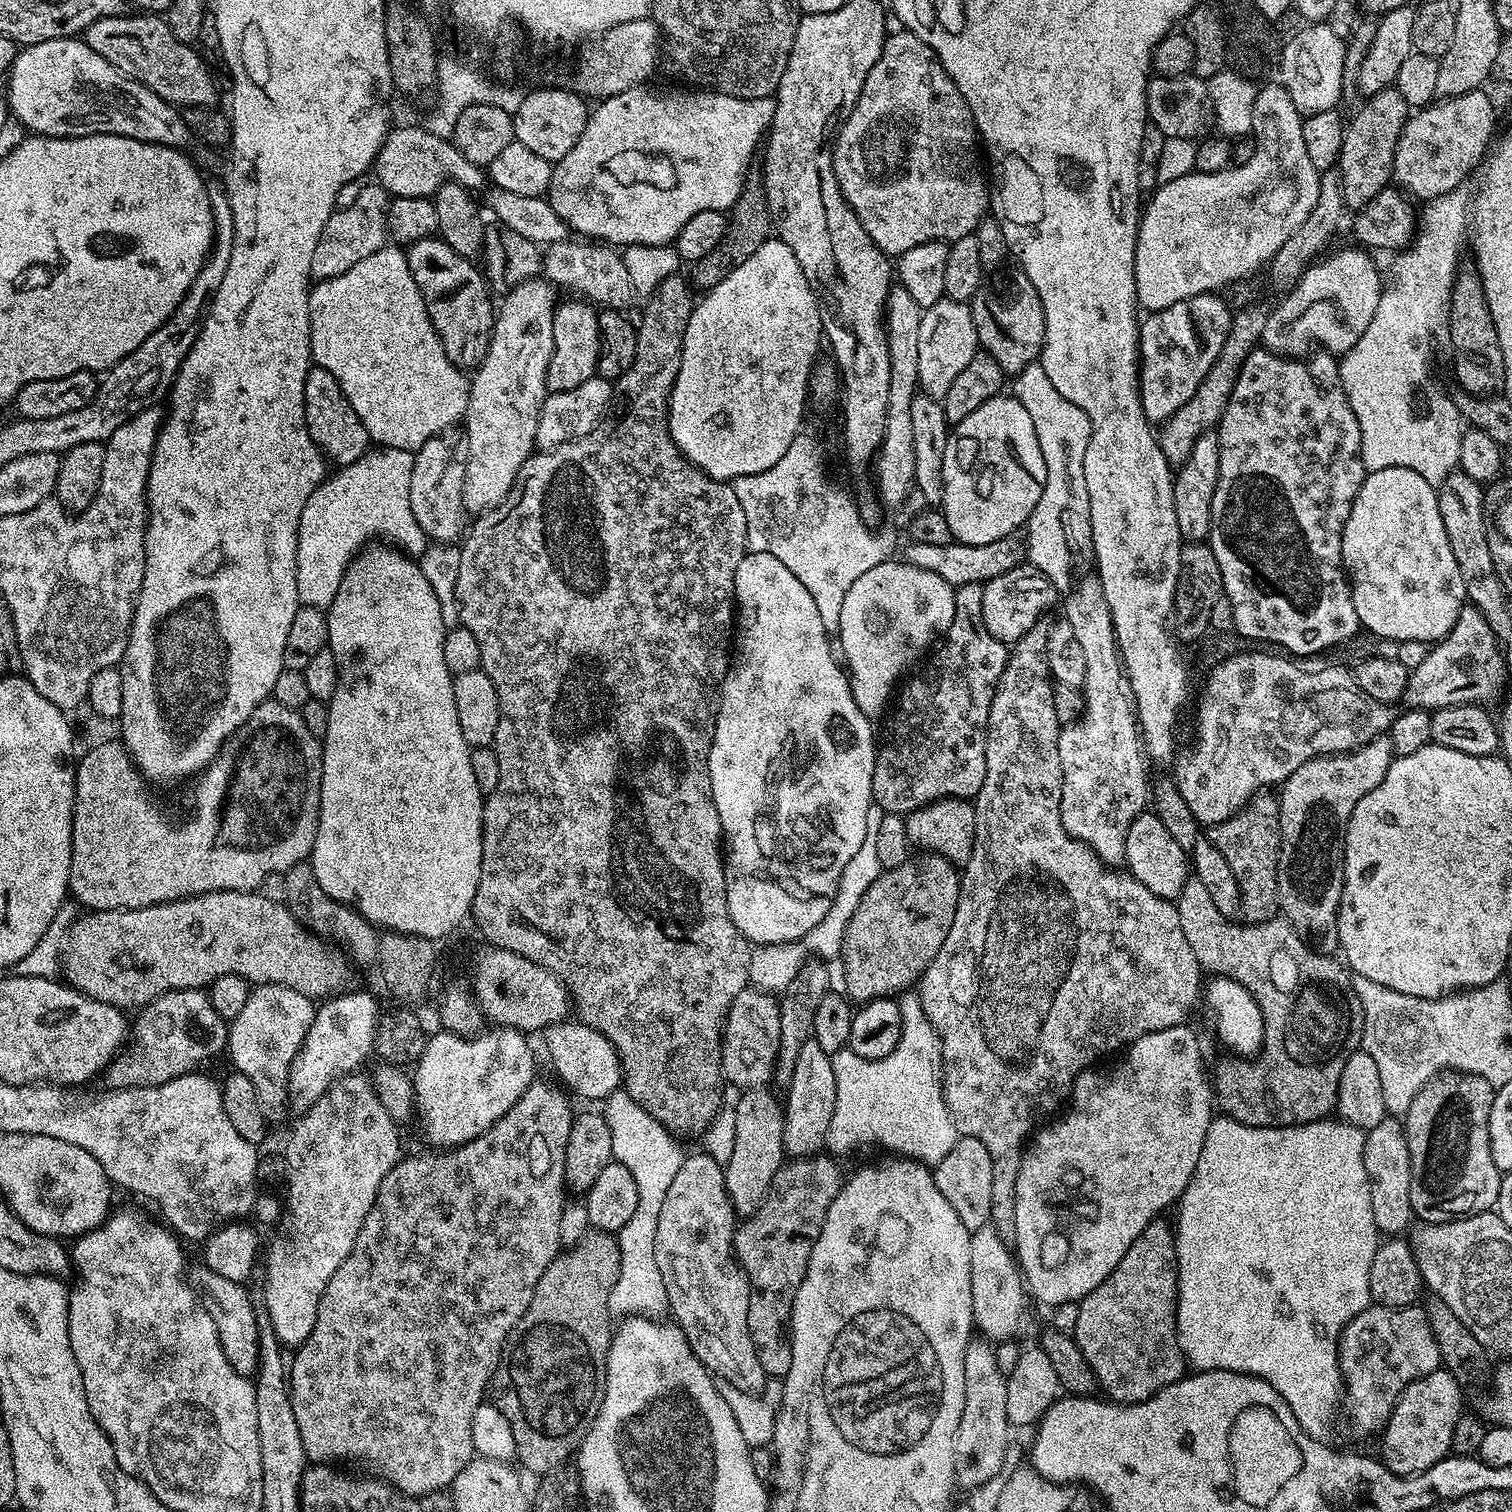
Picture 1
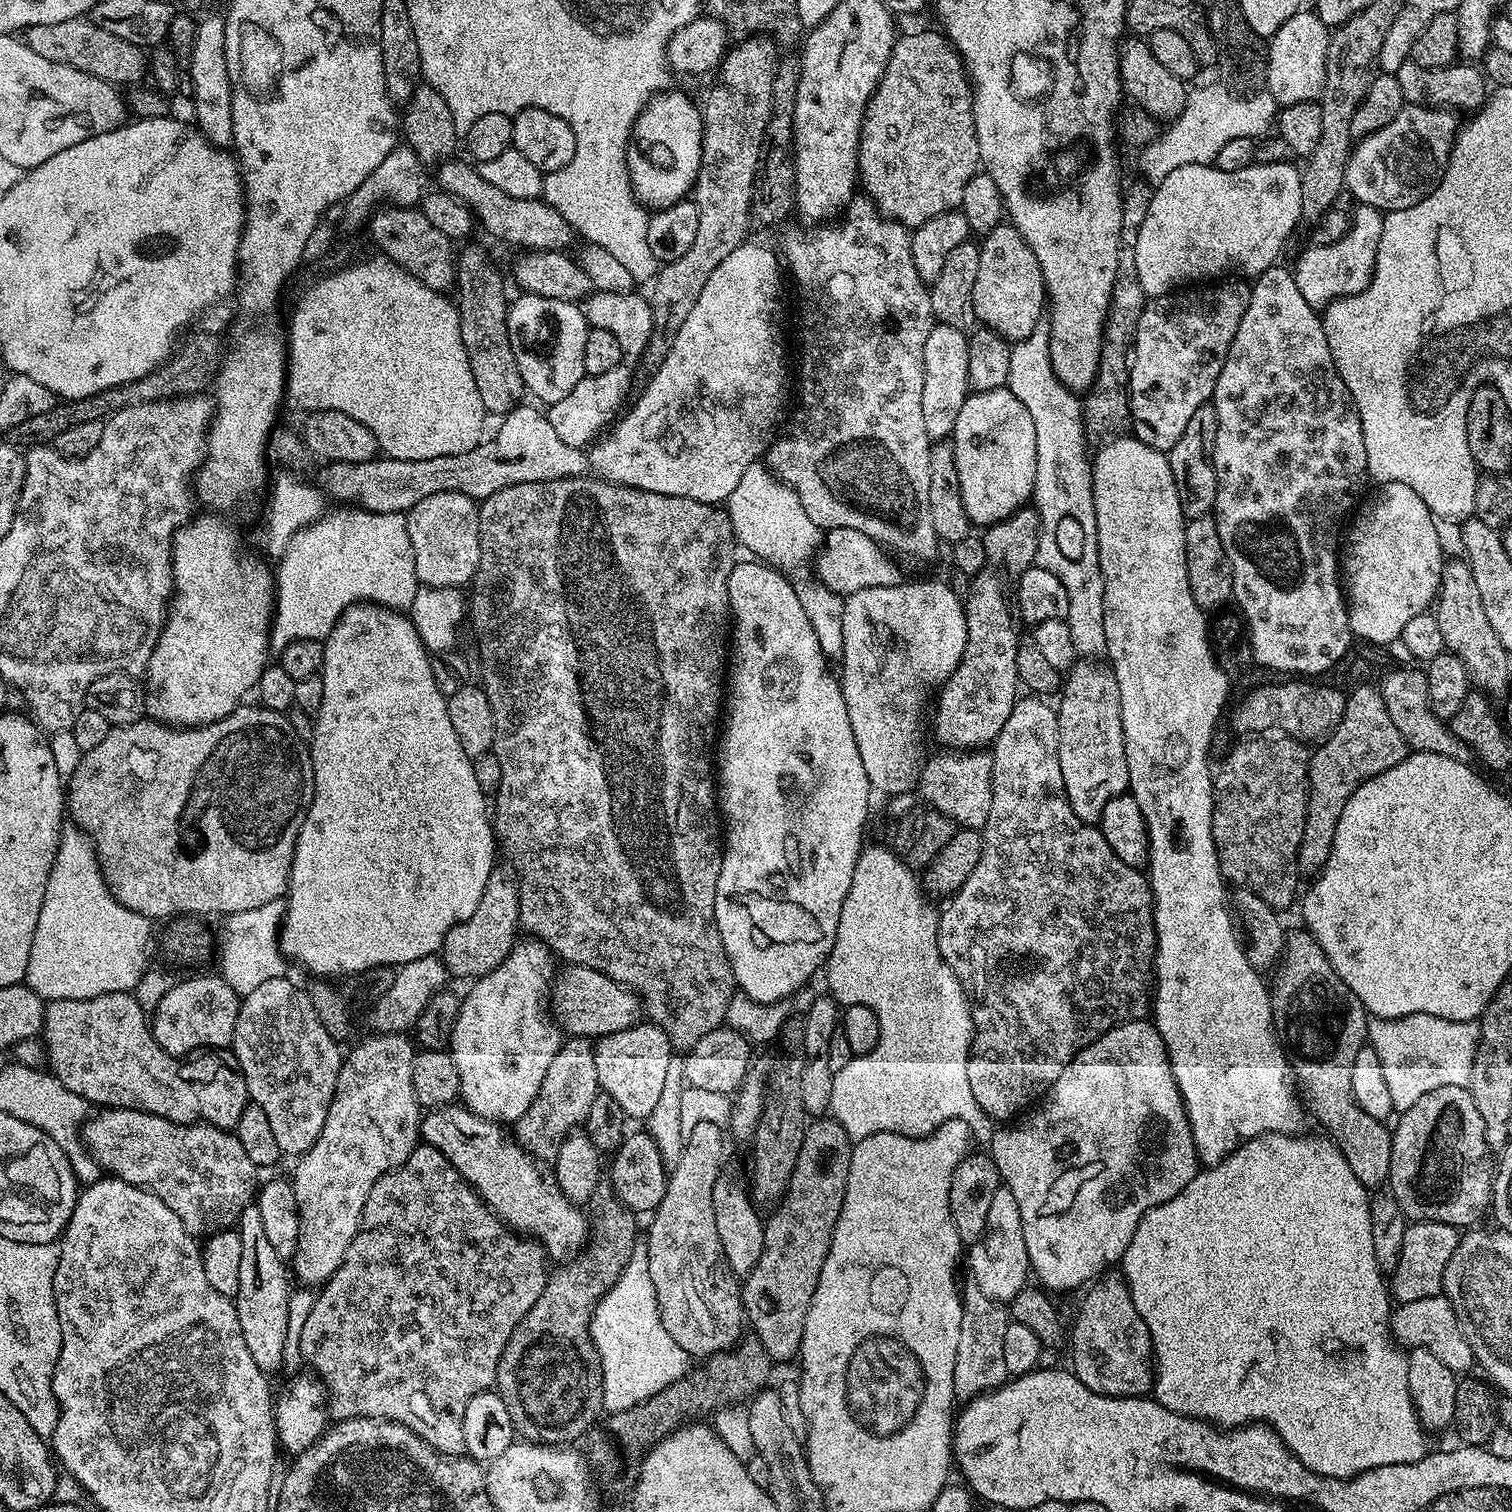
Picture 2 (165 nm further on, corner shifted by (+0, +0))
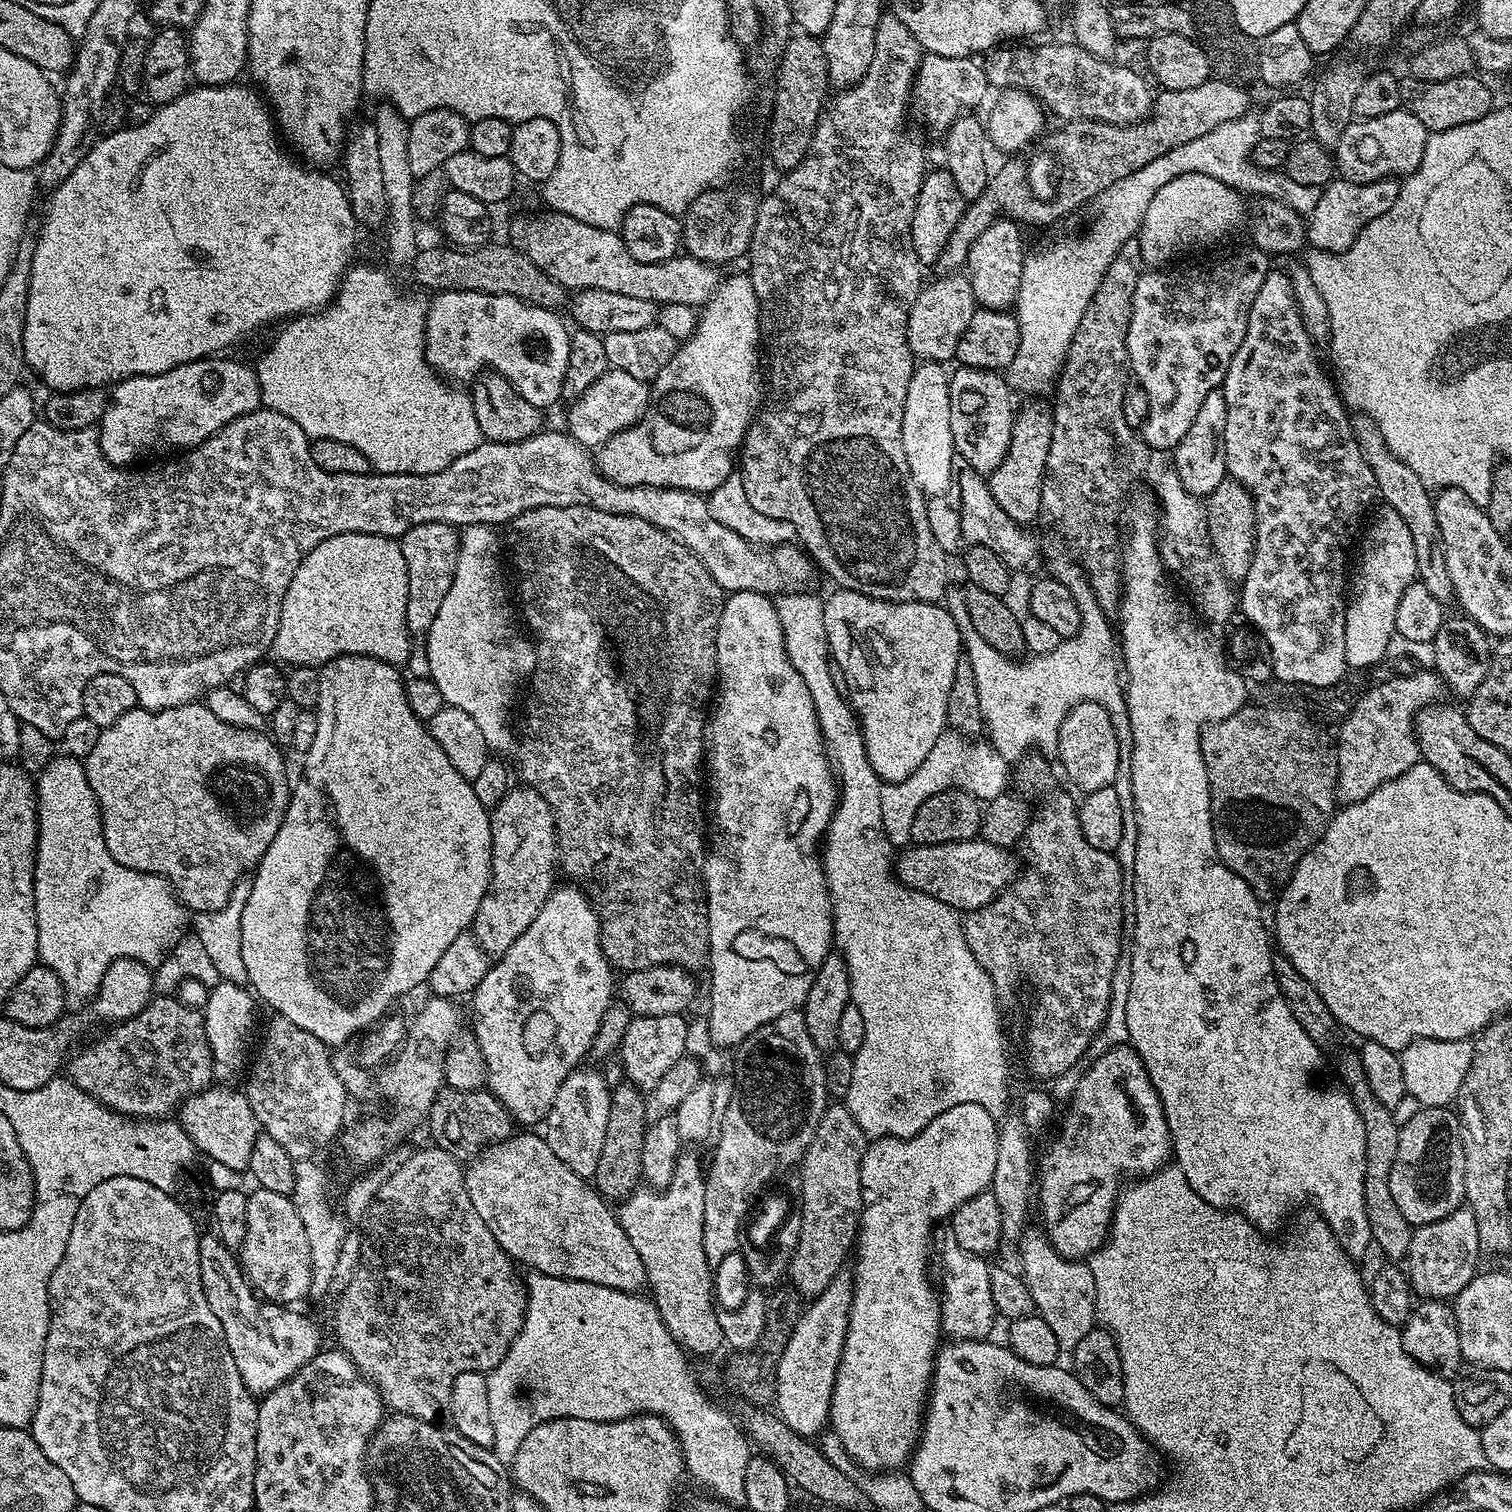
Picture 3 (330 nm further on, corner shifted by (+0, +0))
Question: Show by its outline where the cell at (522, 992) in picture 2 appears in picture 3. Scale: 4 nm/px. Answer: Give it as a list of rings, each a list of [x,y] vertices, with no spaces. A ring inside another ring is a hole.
[[[553,887],[542,910],[538,910],[538,918],[534,918],[522,938],[489,967],[486,978],[482,978],[470,997],[472,1012],[476,1015],[474,1031],[488,1071],[487,1091],[500,1099],[520,1126],[536,1126],[532,1124],[547,1121],[562,1082],[583,1061],[580,1059],[584,1054],[591,1051],[598,1026],[614,1000],[614,969],[600,945],[600,915],[593,901],[579,887],[571,887]]]

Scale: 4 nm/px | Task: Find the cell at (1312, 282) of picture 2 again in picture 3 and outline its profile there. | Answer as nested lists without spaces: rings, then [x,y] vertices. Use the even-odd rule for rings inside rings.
[[[1343,178],[1333,179],[1323,186],[1314,210],[1306,220],[1307,243],[1321,252],[1344,252],[1358,238],[1358,234],[1370,220],[1382,218],[1400,193],[1401,181],[1396,178],[1374,182],[1350,182]]]

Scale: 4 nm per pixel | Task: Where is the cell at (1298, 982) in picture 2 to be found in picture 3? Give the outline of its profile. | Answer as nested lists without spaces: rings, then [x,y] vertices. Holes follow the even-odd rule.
[[[1355,1051],[1344,1052],[1336,1064],[1336,1072],[1340,1075],[1339,1083],[1343,1085],[1348,1097],[1354,1102],[1358,1114],[1362,1118],[1365,1130],[1366,1178],[1364,1179],[1364,1197],[1366,1198],[1366,1218],[1370,1218],[1370,1234],[1373,1245],[1388,1262],[1400,1262],[1407,1257],[1414,1225],[1406,1222],[1402,1210],[1394,1202],[1390,1194],[1390,1170],[1394,1166],[1394,1154],[1398,1154],[1398,1134],[1400,1124],[1395,1120],[1393,1109],[1382,1106],[1370,1084],[1364,1080],[1364,1071],[1359,1055]]]

